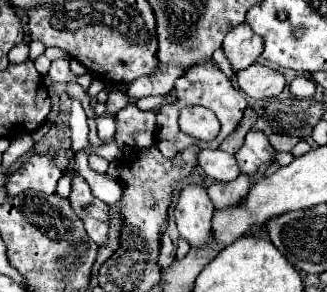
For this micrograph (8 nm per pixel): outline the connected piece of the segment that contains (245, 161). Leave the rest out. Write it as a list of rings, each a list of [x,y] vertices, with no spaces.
[[[250,130],[244,138],[242,148],[234,154],[240,172],[244,174],[254,174],[258,170],[260,164],[268,164],[268,162],[278,162],[280,166],[290,164],[294,160],[294,156],[290,152],[286,154],[276,154],[268,142],[268,138],[260,132],[260,130]]]

